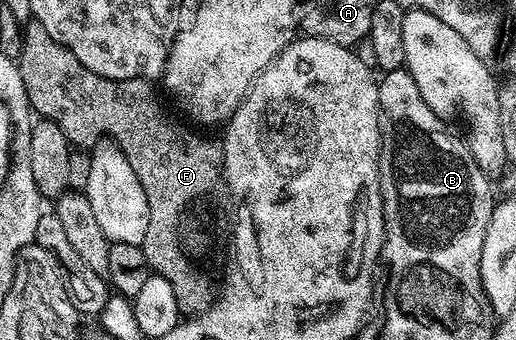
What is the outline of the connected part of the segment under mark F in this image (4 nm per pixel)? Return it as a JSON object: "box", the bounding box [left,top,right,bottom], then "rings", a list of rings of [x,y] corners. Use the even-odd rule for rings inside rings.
{"box":[19,21,231,313],"rings":[[[36,21],[24,24],[19,66],[30,108],[40,118],[59,125],[74,148],[96,148],[106,135],[109,138],[106,140],[112,141],[127,157],[131,169],[135,169],[135,177],[139,177],[139,185],[143,185],[143,193],[147,193],[149,216],[141,248],[149,262],[150,272],[166,279],[171,289],[175,289],[175,301],[182,313],[200,313],[212,308],[219,298],[217,278],[221,275],[225,251],[227,255],[231,243],[231,192],[225,179],[224,142],[220,138],[208,139],[200,135],[197,132],[200,130],[184,118],[176,119],[165,108],[162,92],[157,92],[150,80],[108,79],[99,77],[99,73],[91,73],[75,53],[55,41],[55,37],[51,37],[51,33]]]}

